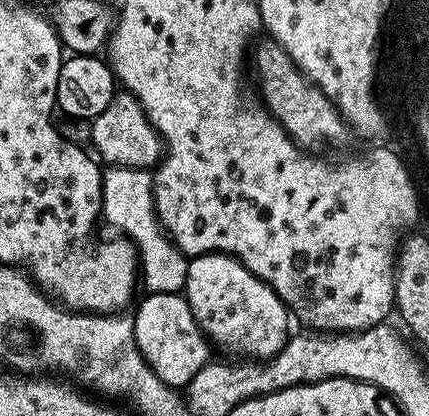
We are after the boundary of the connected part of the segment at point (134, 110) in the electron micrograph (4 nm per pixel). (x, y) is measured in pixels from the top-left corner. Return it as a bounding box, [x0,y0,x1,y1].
[90,89,164,169]

